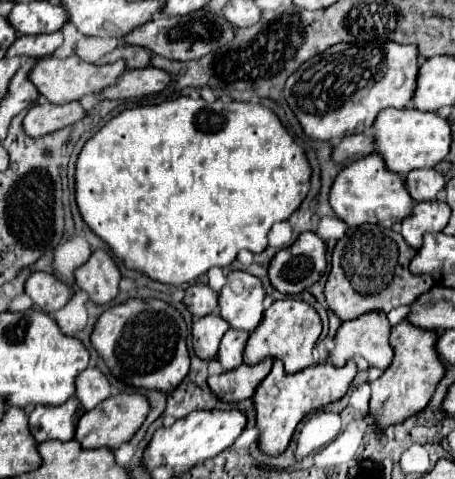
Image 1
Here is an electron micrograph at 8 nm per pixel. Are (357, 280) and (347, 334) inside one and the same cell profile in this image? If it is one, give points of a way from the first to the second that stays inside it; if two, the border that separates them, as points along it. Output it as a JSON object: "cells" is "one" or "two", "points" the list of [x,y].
{"cells":"two","points":[[343,322],[357,319],[358,317],[361,317],[362,315],[368,313],[368,311],[378,310],[387,313]]}

